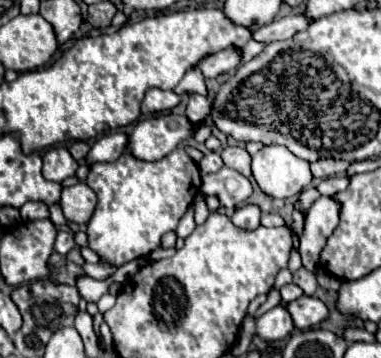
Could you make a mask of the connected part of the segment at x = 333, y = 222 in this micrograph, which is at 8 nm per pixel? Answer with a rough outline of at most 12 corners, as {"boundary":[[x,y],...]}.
{"boundary":[[321,196],[305,214],[299,252],[317,272],[321,250],[339,224],[337,202]]}

